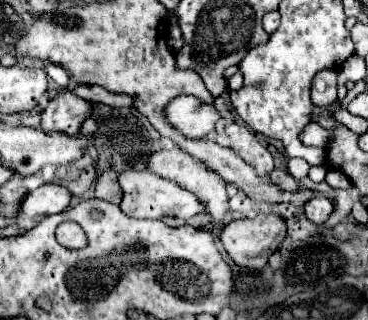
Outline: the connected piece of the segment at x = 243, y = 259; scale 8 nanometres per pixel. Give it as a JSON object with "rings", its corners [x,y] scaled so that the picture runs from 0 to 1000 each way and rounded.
{"rings":[[[698,666],[688,684],[644,684],[644,691],[628,691],[606,709],[595,747],[617,784],[617,797],[655,834],[671,834],[671,841],[715,841],[731,797],[742,784],[758,778],[758,766],[769,759],[780,734],[780,697],[769,678],[758,672],[726,672],[726,666]]]}

